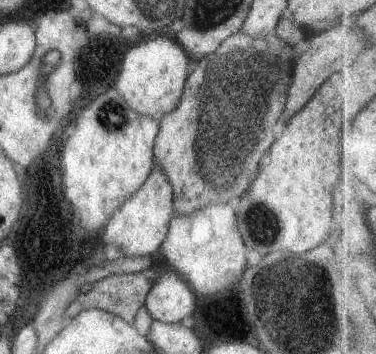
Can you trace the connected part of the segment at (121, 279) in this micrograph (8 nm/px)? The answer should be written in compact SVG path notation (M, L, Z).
M142 273L112 274L79 294L71 307L77 315L82 310L99 309L121 317L133 326L152 285L153 282Z

